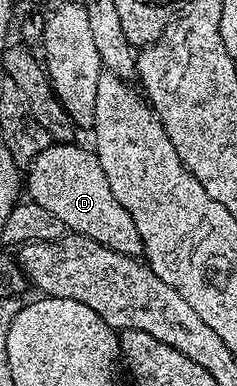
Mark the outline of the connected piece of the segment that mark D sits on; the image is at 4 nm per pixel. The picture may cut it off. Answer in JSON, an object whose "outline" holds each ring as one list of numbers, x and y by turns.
{"outline":[[52,142,26,169,25,192,31,195,28,196,30,203,61,218,64,229,93,238,93,242,109,246,109,250,117,250,117,254,138,257,142,253,141,234,137,234,137,226,133,218,129,218,129,210,113,198,109,178,105,178,105,170,101,170,101,162,90,147,82,148,79,142]]}

